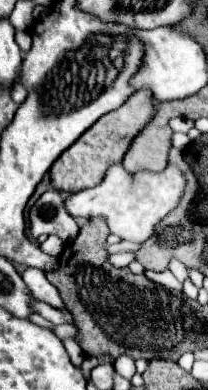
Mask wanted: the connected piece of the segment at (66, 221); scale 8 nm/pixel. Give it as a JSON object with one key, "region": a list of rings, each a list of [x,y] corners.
{"region":[[[49,190],[35,202],[35,206],[29,212],[33,238],[37,238],[39,234],[55,234],[65,244],[71,242],[71,238],[75,238],[75,234],[79,232],[79,226],[75,218],[67,214],[63,202],[65,198],[63,198],[63,192],[59,190]]]}

